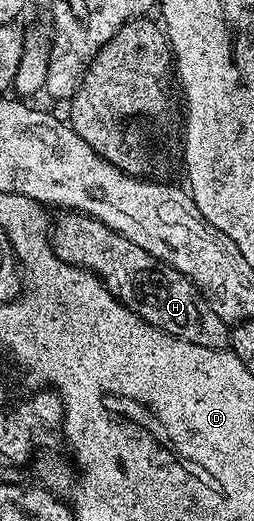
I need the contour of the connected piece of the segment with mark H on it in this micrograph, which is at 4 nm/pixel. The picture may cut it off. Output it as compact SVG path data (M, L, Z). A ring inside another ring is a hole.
M63 211L53 221L52 243L54 253L64 263L87 268L97 274L108 291L113 292L125 308L132 309L144 322L164 330L184 342L192 342L205 348L229 349L231 325L225 324L208 306L200 290L180 270L165 260L152 258L148 250L140 250L136 242L128 242L113 232L104 222L86 216L83 212Z

